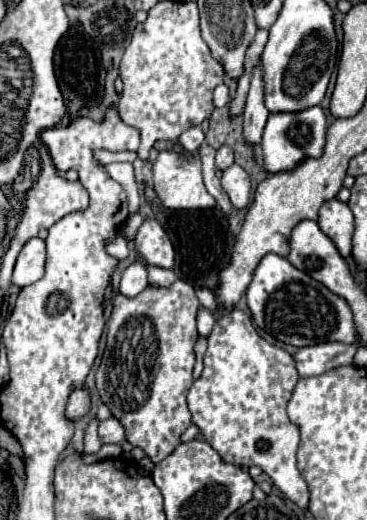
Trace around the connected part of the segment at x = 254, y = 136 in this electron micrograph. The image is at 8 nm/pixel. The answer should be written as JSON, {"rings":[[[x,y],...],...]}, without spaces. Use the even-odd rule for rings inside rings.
{"rings":[[[260,65],[252,73],[250,93],[244,107],[244,143],[248,147],[258,145],[262,141],[262,131],[268,119],[268,109],[264,107],[264,91],[262,91],[262,71]]]}

